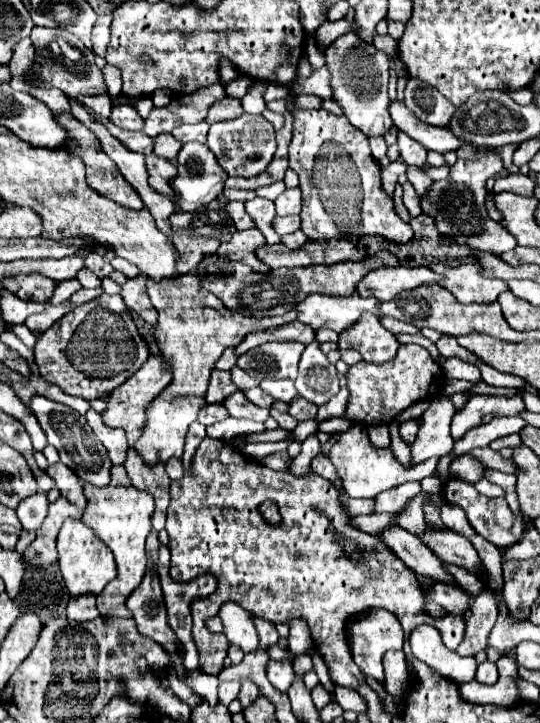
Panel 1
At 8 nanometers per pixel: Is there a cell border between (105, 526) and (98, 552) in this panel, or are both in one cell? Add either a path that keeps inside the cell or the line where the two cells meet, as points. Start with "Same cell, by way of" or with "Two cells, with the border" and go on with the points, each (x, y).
Two cells, with the border (81, 520), (89, 528), (92, 528), (94, 533), (112, 550), (117, 565), (117, 577), (113, 578), (113, 581), (110, 581), (97, 596)

